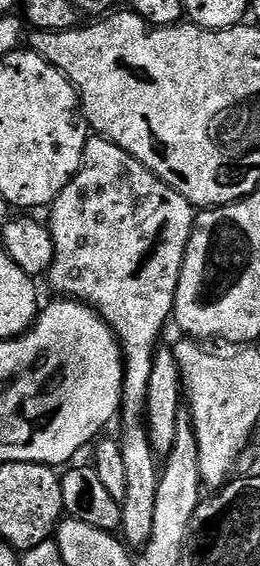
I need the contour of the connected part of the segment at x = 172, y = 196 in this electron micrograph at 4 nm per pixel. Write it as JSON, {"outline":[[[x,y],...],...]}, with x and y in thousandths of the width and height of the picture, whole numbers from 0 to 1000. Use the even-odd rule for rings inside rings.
{"outline":[[[396,242],[342,244],[338,254],[323,258],[323,286],[308,290],[308,299],[292,311],[281,313],[238,334],[238,341],[223,341],[223,348],[192,360],[192,375],[200,382],[177,387],[177,399],[200,410],[200,424],[208,426],[208,461],[200,473],[185,477],[177,498],[219,514],[219,523],[258,525],[265,530],[296,535],[323,535],[335,542],[354,542],[388,560],[396,560],[419,574],[446,597],[462,602],[462,615],[477,618],[477,687],[469,691],[469,708],[462,712],[462,730],[454,747],[477,753],[477,763],[454,769],[462,792],[469,793],[469,809],[485,820],[485,878],[469,883],[477,905],[469,906],[469,928],[458,943],[469,947],[473,958],[508,970],[550,970],[577,956],[592,942],[592,892],[608,887],[608,850],[623,830],[619,820],[608,816],[600,797],[585,792],[585,779],[569,767],[562,753],[562,735],[569,731],[569,696],[577,694],[577,659],[592,654],[592,631],[608,615],[619,611],[615,590],[631,585],[631,576],[654,571],[677,548],[677,512],[685,511],[685,496],[700,482],[700,468],[715,454],[715,440],[723,428],[746,406],[746,367],[735,359],[715,355],[715,348],[700,348],[654,327],[638,327],[596,309],[577,306],[577,299],[562,299],[562,292],[546,292],[500,270],[485,270],[446,253]]]}

